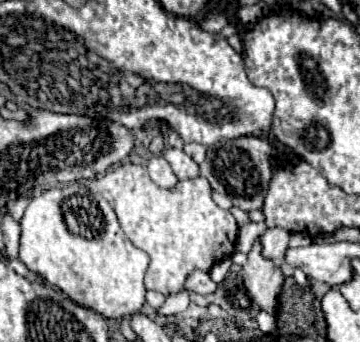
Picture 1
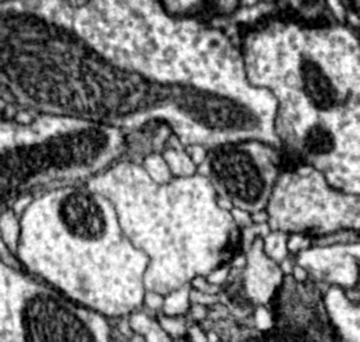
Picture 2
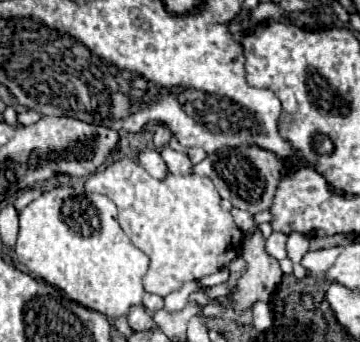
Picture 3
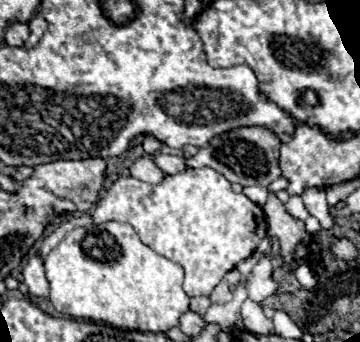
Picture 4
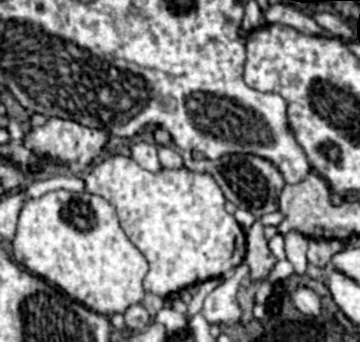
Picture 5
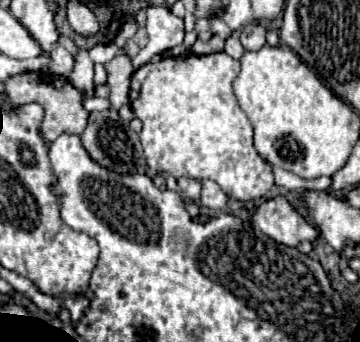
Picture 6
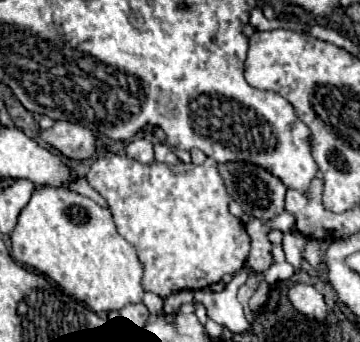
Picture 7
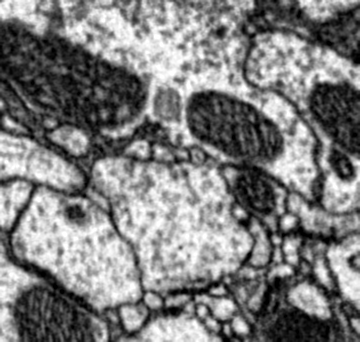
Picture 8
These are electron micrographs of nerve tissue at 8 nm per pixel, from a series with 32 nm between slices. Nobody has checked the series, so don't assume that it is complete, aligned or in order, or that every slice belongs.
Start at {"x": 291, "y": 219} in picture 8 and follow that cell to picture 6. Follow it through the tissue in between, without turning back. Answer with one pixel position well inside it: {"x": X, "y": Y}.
{"x": 94, "y": 103}

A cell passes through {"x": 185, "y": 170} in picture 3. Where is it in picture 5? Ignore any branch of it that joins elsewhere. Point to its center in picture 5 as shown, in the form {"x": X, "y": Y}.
{"x": 171, "y": 159}

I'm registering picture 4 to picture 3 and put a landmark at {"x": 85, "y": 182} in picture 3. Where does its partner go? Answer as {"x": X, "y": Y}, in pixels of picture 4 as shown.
{"x": 95, "y": 214}

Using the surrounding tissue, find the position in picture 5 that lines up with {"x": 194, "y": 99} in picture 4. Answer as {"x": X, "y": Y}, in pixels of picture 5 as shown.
{"x": 218, "y": 108}

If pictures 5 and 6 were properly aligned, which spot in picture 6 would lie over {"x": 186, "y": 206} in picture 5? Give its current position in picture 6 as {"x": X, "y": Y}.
{"x": 181, "y": 136}

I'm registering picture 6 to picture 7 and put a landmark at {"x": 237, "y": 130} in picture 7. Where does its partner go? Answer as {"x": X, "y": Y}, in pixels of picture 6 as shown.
{"x": 116, "y": 200}

